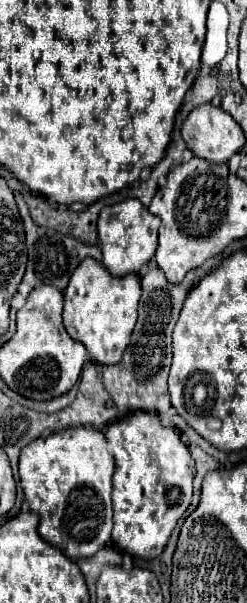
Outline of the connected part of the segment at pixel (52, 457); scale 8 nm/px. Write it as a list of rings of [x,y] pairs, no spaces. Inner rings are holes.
[[[87,426],[65,428],[49,438],[37,438],[21,450],[21,488],[29,508],[41,518],[39,534],[71,560],[93,556],[111,542],[113,470],[115,458],[107,448],[107,438]]]

